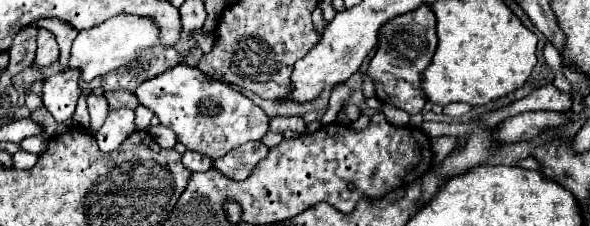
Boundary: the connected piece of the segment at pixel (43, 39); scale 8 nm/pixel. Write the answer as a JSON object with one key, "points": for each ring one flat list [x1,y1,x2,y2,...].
{"points":[[39,28,35,62,37,62,39,66,49,66,49,64,53,64,57,58,59,58,59,46,57,46,55,36,53,36,49,30]]}

